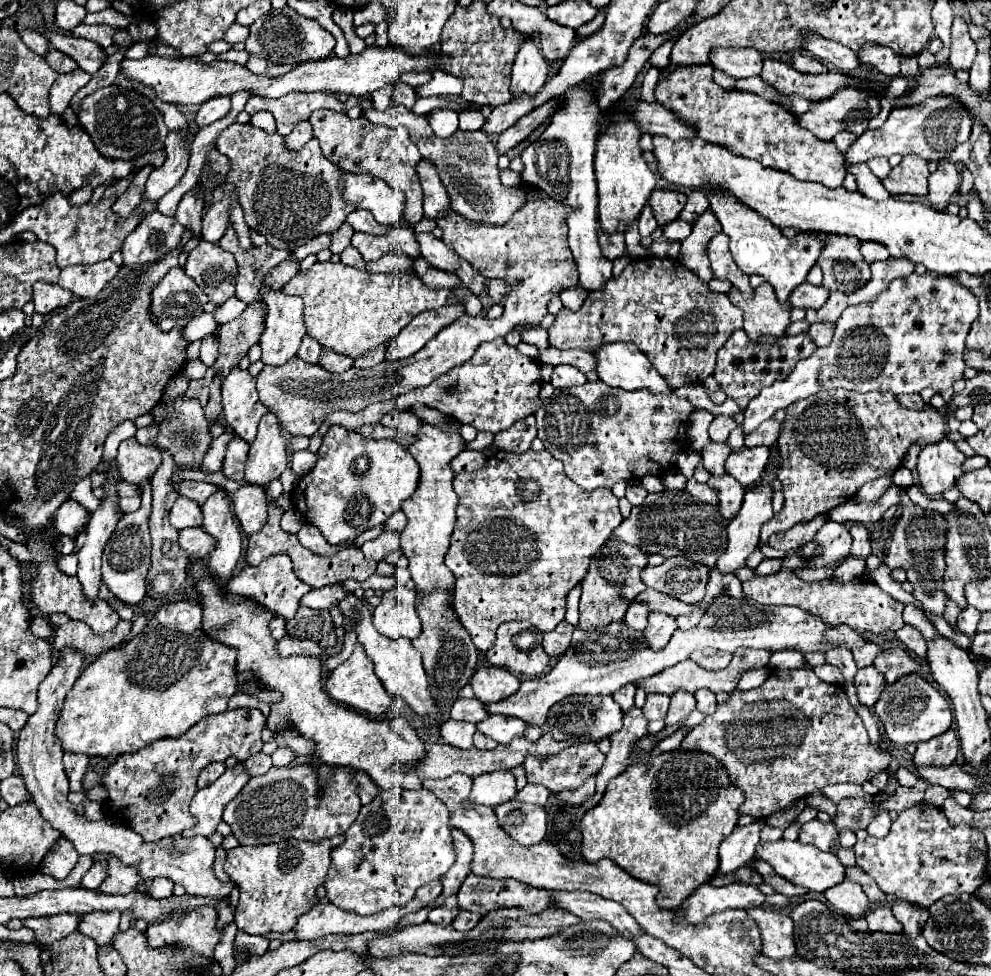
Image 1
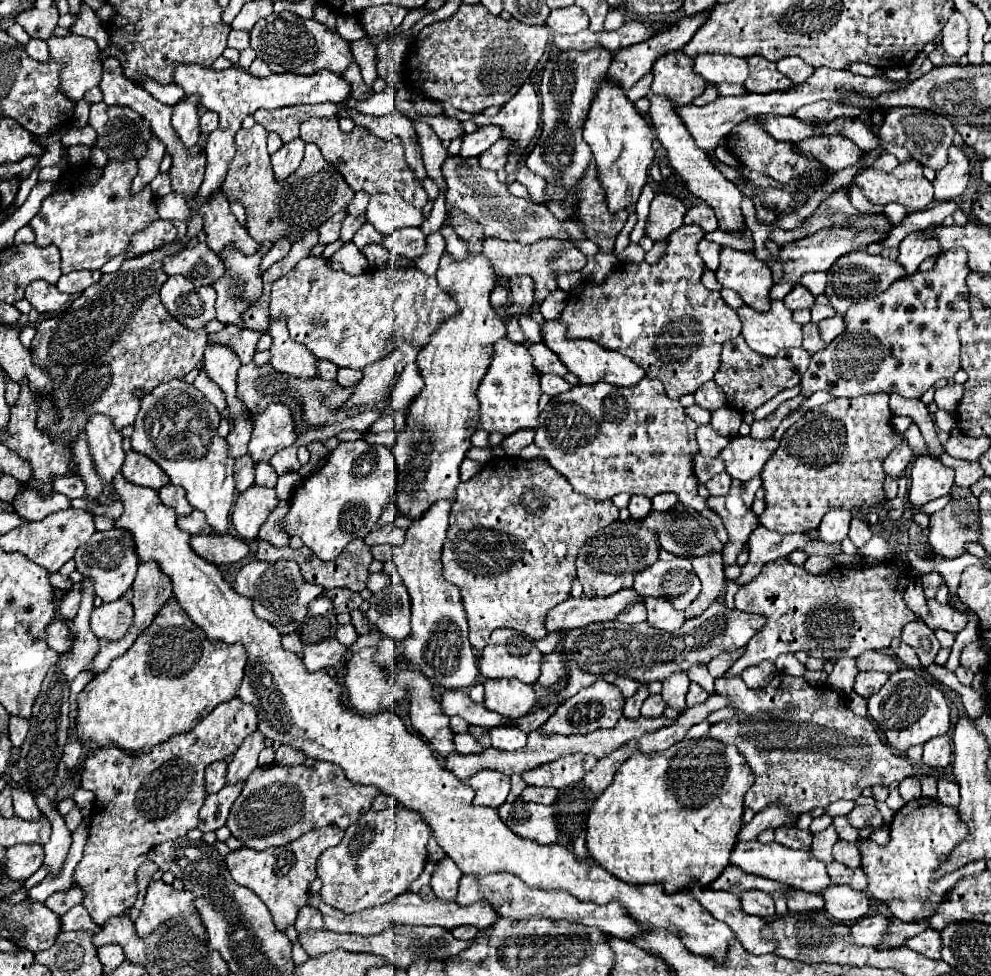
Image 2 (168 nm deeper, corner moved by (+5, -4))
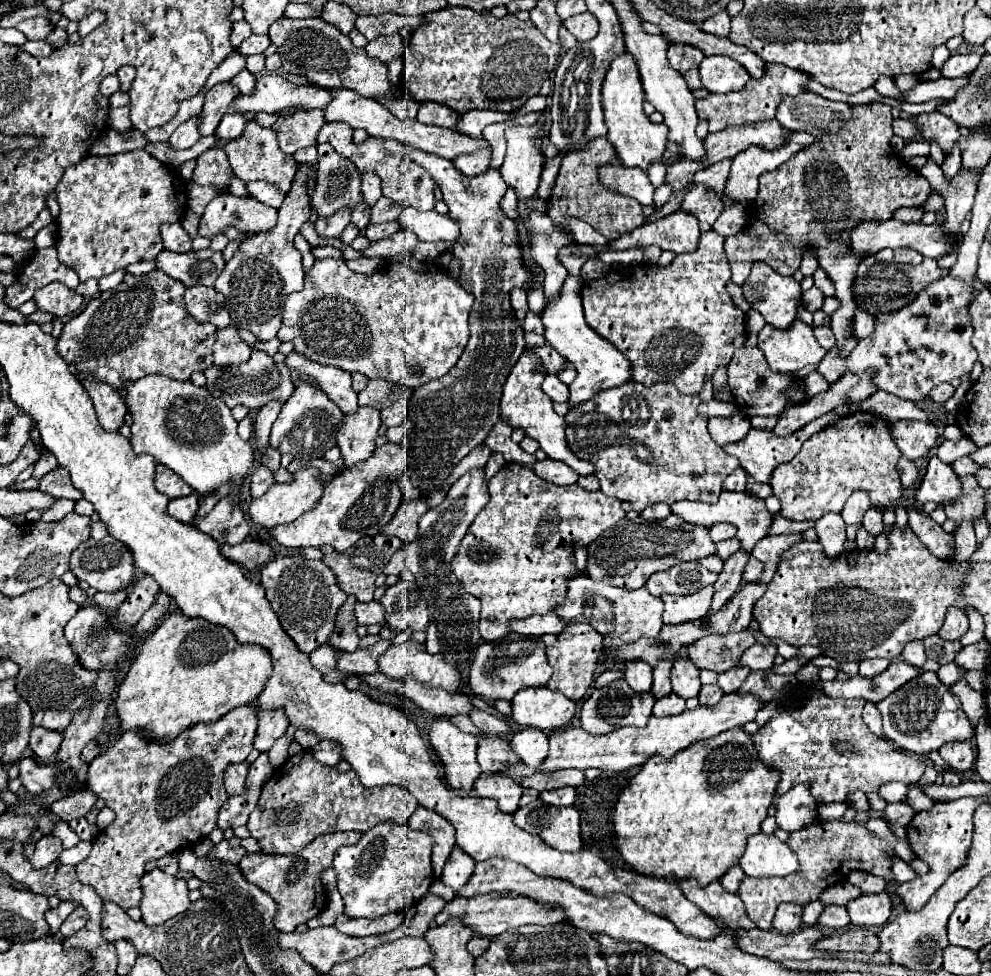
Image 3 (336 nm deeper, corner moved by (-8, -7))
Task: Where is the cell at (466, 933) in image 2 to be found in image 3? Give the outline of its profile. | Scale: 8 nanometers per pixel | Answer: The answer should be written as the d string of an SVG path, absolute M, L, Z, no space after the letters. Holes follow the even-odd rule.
M473 937L469 943L467 943L467 949L473 957L479 957L485 953L485 949L489 947L489 939L483 939L483 937Z

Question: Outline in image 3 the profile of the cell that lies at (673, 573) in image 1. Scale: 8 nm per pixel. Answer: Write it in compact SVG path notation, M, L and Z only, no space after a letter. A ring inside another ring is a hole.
M697 561L679 563L667 571L659 571L651 575L651 579L645 583L645 589L659 597L663 593L671 595L691 595L707 585L715 583L715 573L701 567Z

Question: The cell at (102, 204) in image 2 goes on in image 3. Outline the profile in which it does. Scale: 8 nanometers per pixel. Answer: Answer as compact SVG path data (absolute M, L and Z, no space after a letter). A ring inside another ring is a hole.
M143 149L107 157L87 155L79 163L71 165L55 189L57 201L61 205L57 217L57 243L55 243L59 259L65 265L73 267L81 281L101 279L103 275L109 275L115 269L125 269L131 263L155 259L163 249L159 225L177 223L187 207L185 183L179 179L177 173L175 175L171 173L175 171L167 171L167 167L161 161L157 161Z

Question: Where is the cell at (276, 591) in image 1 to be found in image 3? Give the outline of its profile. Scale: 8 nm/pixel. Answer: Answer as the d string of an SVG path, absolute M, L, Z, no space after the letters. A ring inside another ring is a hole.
M277 557L263 565L261 585L265 587L271 609L279 617L281 627L297 643L299 649L311 653L315 647L327 643L327 635L333 631L337 609L347 599L327 565L301 557Z

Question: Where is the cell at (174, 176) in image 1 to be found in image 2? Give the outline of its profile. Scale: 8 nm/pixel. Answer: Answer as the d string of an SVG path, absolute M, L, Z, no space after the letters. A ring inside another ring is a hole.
M188 96L186 100L182 100L180 104L174 106L172 126L178 132L178 136L186 148L194 146L198 142L198 136L200 136L198 108L200 108L198 96Z

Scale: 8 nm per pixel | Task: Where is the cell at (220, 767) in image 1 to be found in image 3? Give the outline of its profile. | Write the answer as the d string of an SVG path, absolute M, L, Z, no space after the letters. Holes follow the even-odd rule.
M235 763L235 765L229 765L225 769L225 789L227 789L227 795L243 793L247 769L249 769L247 763Z

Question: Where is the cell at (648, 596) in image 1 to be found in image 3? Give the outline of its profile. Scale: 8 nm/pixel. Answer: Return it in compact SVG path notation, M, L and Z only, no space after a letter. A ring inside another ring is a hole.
M551 611L547 615L533 615L519 623L511 623L511 629L521 635L545 635L545 633L559 635L565 625L567 625L565 619L561 619L557 613Z

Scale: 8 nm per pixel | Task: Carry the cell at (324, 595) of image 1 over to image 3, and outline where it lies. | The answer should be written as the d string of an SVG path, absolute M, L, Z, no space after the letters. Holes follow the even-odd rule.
M377 601L369 603L355 603L355 619L361 625L371 625L371 623L385 623L383 621L383 605Z

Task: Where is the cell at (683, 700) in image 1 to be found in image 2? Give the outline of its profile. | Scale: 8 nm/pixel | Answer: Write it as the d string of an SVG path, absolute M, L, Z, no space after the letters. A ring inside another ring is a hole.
M674 672L670 678L662 682L662 698L668 706L678 708L680 712L686 708L686 692L688 692L688 674L686 672Z

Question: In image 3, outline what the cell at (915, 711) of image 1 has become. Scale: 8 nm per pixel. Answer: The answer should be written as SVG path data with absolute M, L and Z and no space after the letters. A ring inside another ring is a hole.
M925 671L923 675L915 677L909 685L901 687L899 691L891 693L887 699L879 701L877 707L883 715L885 737L907 753L925 755L929 751L939 749L943 743L971 739L973 735L969 719L961 709L959 697L953 695L951 689L945 687L939 681L939 677L931 671Z

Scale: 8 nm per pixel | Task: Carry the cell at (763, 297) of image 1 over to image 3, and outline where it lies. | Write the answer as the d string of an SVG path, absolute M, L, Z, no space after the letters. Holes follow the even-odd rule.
M795 319L791 327L777 329L765 325L759 335L757 347L765 353L765 359L773 371L793 373L805 365L819 363L827 353L813 335L813 327Z

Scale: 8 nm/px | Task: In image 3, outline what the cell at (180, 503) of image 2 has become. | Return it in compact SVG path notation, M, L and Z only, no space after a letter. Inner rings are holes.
M191 493L187 497L171 499L169 507L167 507L167 513L181 523L193 523L193 519L197 515L197 509L199 509L199 499L197 499L195 493Z

